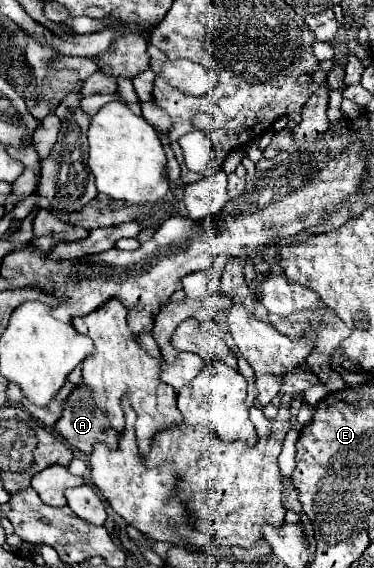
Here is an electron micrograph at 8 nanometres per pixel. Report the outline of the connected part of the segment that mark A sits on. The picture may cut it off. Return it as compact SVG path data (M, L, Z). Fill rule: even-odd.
M85 385L75 389L71 393L71 397L67 399L67 407L65 407L61 419L55 423L55 431L69 443L69 447L79 449L85 455L91 455L95 443L105 443L109 449L117 449L117 439L115 439L117 433L111 431L111 425L109 425L105 413L101 409L97 409L97 405L91 397L91 391Z

